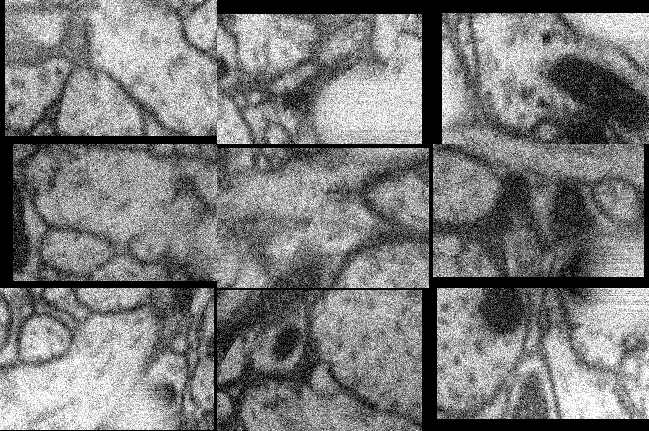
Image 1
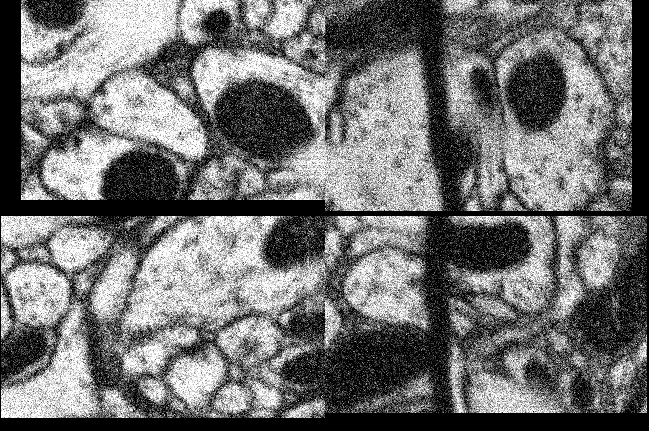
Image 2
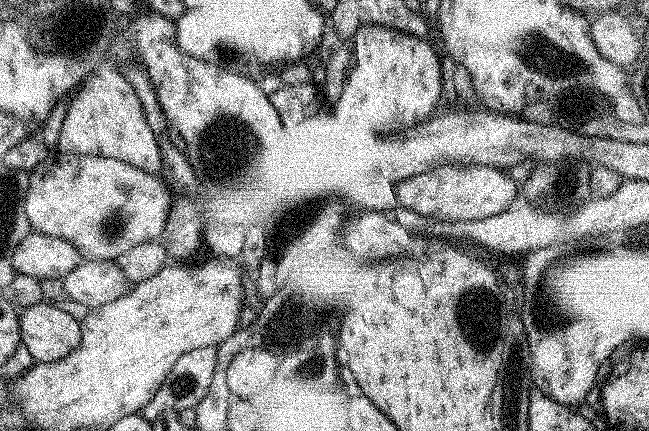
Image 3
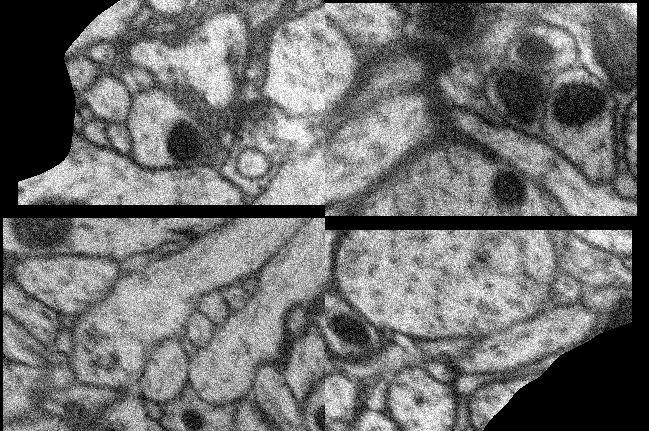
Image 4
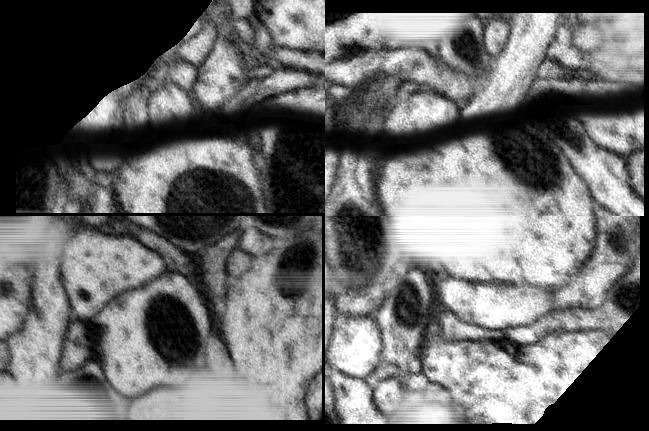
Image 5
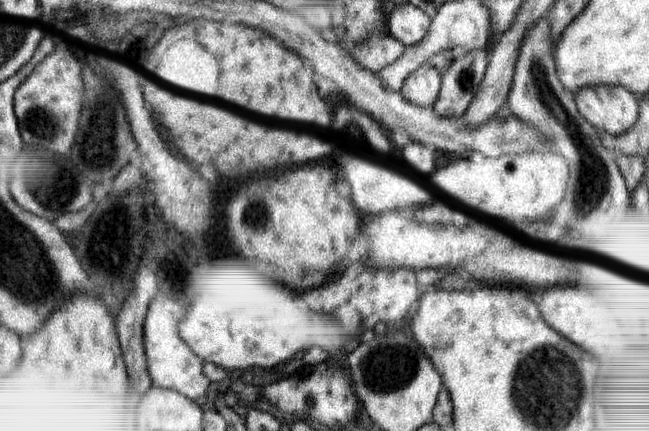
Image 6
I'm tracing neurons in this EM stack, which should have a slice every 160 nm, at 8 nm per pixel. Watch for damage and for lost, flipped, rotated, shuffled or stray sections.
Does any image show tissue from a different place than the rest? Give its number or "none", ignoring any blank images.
none

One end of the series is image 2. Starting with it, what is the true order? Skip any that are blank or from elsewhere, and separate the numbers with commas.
2, 5, 3, 1, 4, 6

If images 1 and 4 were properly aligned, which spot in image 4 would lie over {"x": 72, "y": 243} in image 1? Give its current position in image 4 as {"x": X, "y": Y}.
{"x": 157, "y": 381}

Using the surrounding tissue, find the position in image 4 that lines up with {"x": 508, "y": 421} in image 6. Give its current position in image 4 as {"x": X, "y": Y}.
{"x": 73, "y": 178}

